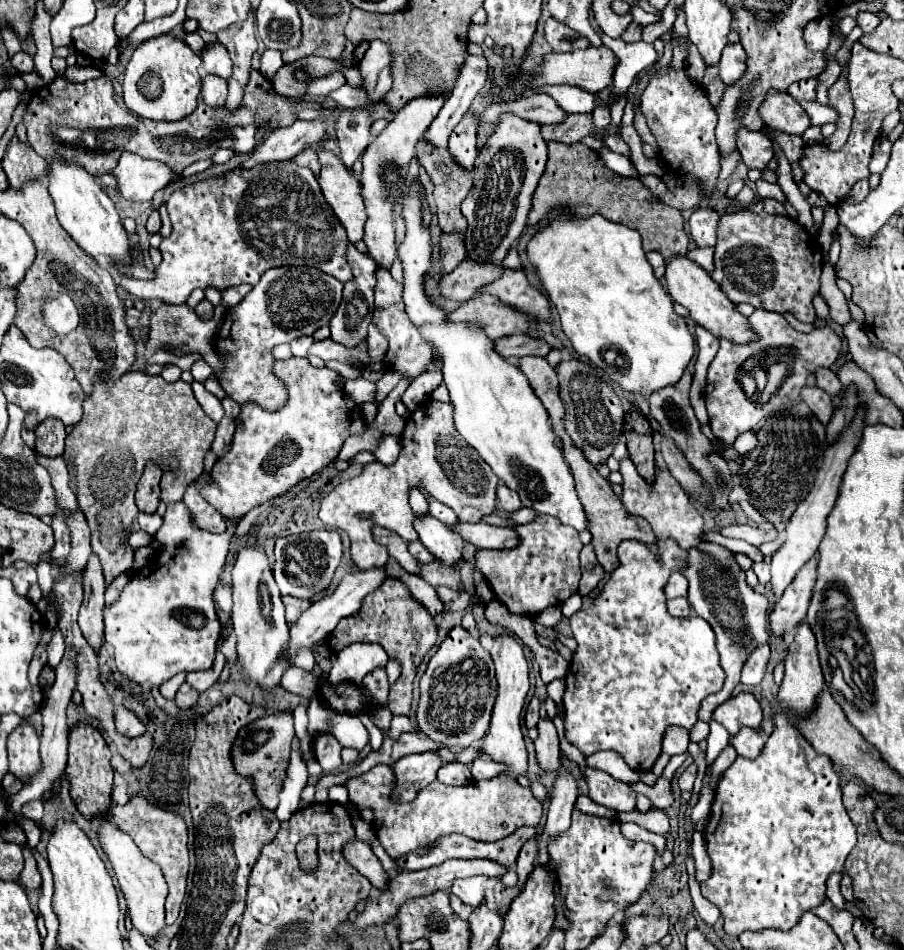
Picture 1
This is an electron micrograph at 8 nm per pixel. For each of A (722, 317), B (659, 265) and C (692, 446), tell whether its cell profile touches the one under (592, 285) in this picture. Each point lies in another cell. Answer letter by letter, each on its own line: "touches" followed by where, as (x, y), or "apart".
A: touches (668, 294)
B: touches (651, 267)
C: touches (668, 384)

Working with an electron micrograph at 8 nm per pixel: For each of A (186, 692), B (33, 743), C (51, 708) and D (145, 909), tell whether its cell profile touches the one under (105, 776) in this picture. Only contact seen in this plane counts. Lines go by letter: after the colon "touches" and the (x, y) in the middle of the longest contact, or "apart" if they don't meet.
A: apart
B: apart
C: touches (66, 750)
D: touches (98, 814)

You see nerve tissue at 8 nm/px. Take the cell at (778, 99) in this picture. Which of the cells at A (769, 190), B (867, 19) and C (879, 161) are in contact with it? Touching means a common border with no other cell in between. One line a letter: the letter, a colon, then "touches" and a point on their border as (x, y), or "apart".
A: apart
B: apart
C: apart

